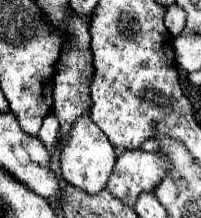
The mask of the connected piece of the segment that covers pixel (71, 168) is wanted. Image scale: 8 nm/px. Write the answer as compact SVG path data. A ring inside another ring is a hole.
M82 114L80 118L76 118L68 132L68 140L62 142L62 146L60 146L62 178L80 190L86 190L88 194L98 194L100 190L106 188L106 182L112 174L114 164L116 164L116 154L114 154L114 146L110 144L110 140L106 140L106 136L90 120L88 114Z

